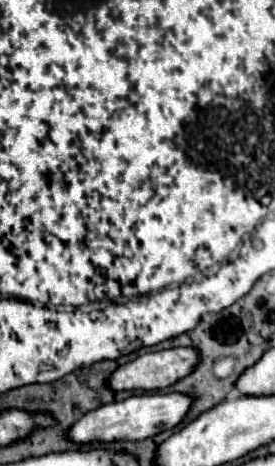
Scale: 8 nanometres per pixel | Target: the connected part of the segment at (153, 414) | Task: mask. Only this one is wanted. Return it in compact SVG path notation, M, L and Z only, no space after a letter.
M146 393L146 395L132 395L124 401L118 403L110 403L110 405L102 405L90 413L86 413L84 417L80 417L76 423L72 423L72 427L66 431L66 437L78 445L88 445L88 443L110 443L110 441L142 441L146 437L158 435L166 429L176 427L184 415L188 413L188 403L192 403L192 399L188 399L188 395L180 395L180 393Z

